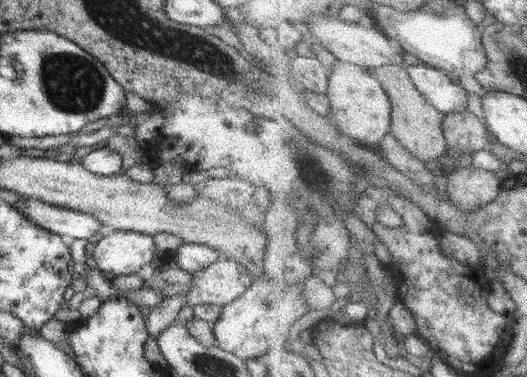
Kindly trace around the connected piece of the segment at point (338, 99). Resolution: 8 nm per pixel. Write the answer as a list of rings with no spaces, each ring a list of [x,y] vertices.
[[[338,59],[330,74],[331,88],[327,94],[333,107],[333,115],[330,116],[332,121],[344,134],[353,137],[363,145],[379,148],[383,139],[393,132],[393,101],[388,90],[377,77],[371,74],[367,66],[356,65]]]

